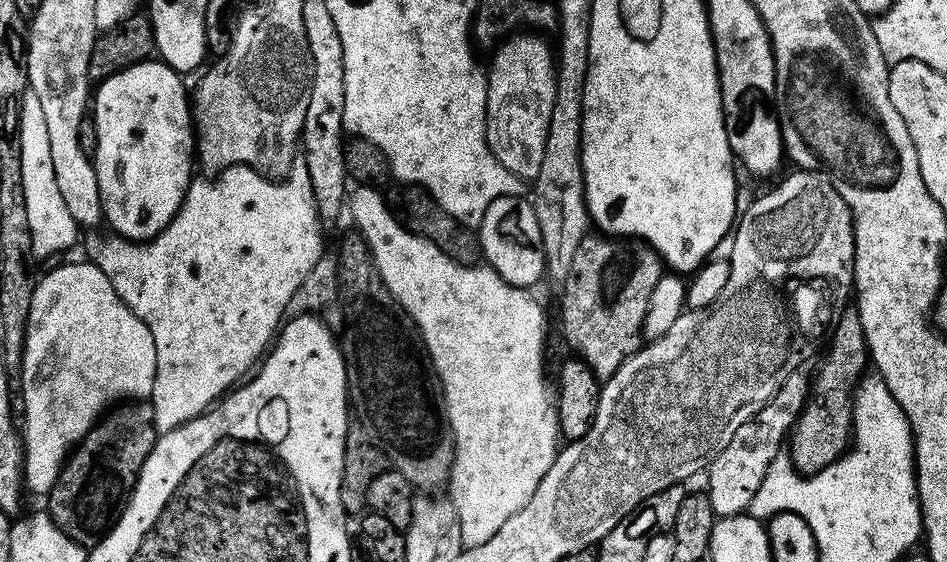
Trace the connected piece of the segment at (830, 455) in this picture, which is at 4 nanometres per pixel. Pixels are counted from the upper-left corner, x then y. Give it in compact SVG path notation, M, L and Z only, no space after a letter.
M848 306L839 313L830 332L832 345L823 353L824 365L817 367L811 381L811 393L807 404L791 428L790 459L796 465L797 472L811 474L820 472L844 455L850 444L852 430L852 393L861 376L865 375L864 363L869 363L868 343L864 340L864 331L860 316L855 307Z

